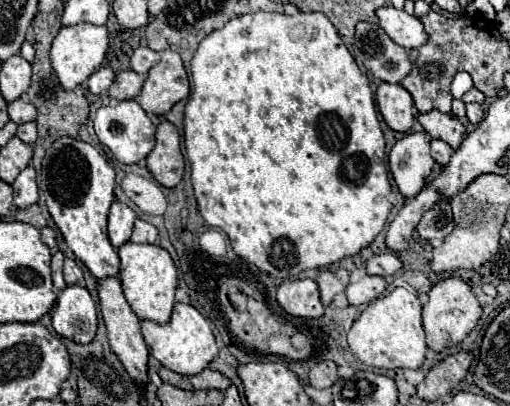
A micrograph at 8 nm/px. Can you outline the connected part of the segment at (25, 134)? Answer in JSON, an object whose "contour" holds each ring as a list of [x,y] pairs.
{"contour":[[[30,121],[30,123],[22,123],[22,125],[18,125],[18,133],[16,133],[16,135],[18,135],[20,141],[32,145],[32,143],[36,141],[36,123]]]}

